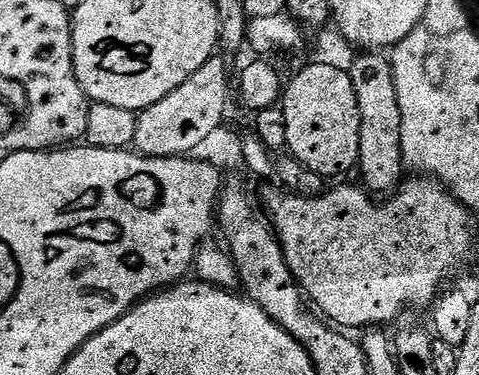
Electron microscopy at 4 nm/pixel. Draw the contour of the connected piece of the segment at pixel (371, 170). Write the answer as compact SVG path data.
M361 54L347 71L355 86L355 98L359 102L359 158L357 168L361 172L360 183L370 193L389 194L402 181L403 150L401 149L401 115L399 114L399 94L395 94L393 65L381 54Z

